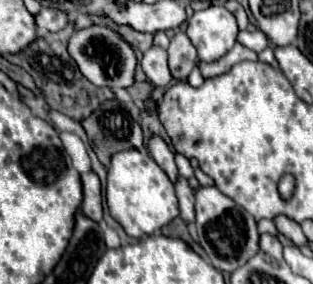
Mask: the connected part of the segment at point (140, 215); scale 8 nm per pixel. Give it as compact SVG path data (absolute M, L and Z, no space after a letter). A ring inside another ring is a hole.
M120 151L118 155L114 155L106 179L106 203L110 215L118 219L118 223L130 237L134 237L134 225L142 233L152 235L168 225L174 217L178 217L178 199L174 185L158 167L158 163L142 151Z

